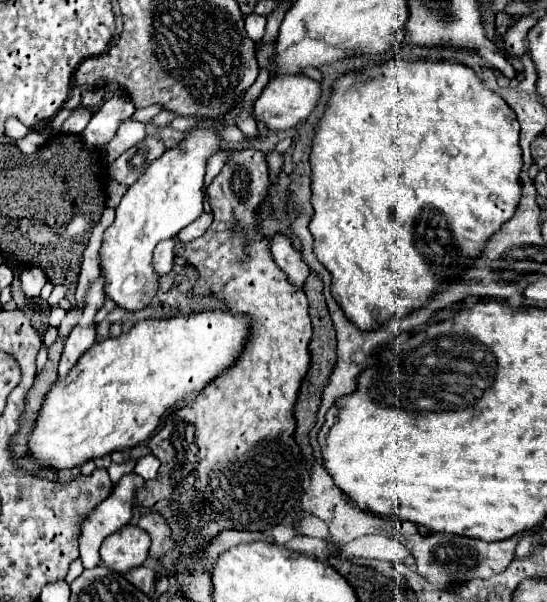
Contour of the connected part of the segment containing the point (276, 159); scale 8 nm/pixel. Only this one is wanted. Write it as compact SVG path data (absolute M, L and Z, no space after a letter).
M270 152L270 154L266 156L266 162L268 162L270 180L272 180L272 182L276 182L276 176L278 176L278 172L282 170L282 154L278 154L278 152Z

